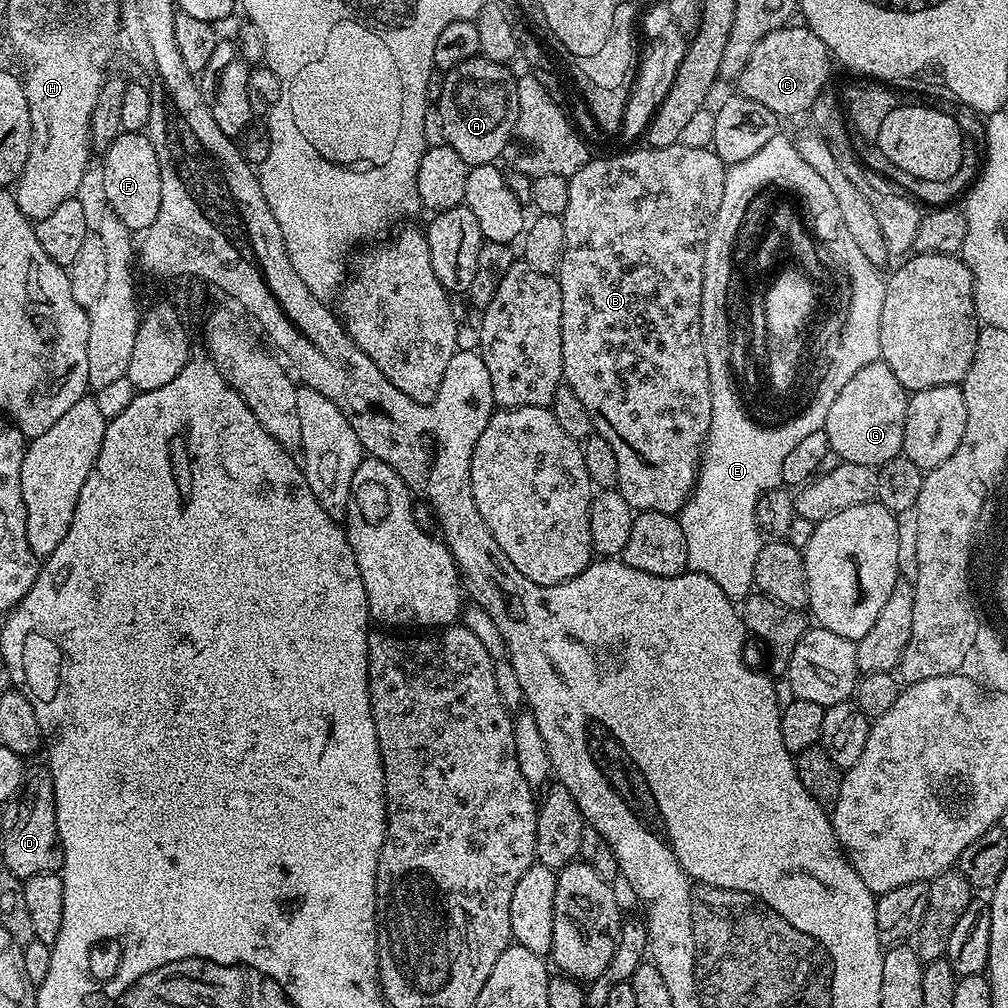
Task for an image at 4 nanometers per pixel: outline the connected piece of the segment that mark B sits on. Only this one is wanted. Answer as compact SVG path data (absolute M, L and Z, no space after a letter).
M671 144L665 148L641 146L637 152L620 152L617 156L589 159L573 176L568 177L570 202L566 202L563 222L566 226L566 246L562 254L558 279L562 290L562 366L563 383L586 406L594 432L610 442L618 460L616 488L637 513L661 512L667 516L679 513L696 487L696 473L712 421L710 402L710 370L706 370L706 350L702 350L702 262L706 238L722 203L722 186L726 166L711 148L695 148Z

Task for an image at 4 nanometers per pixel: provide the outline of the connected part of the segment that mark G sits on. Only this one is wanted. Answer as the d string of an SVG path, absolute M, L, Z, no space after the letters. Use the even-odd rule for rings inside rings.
M882 362L858 370L826 414L823 431L830 442L832 451L843 462L879 466L887 460L901 455L904 446L904 427L908 409L909 391L894 378L894 370Z

